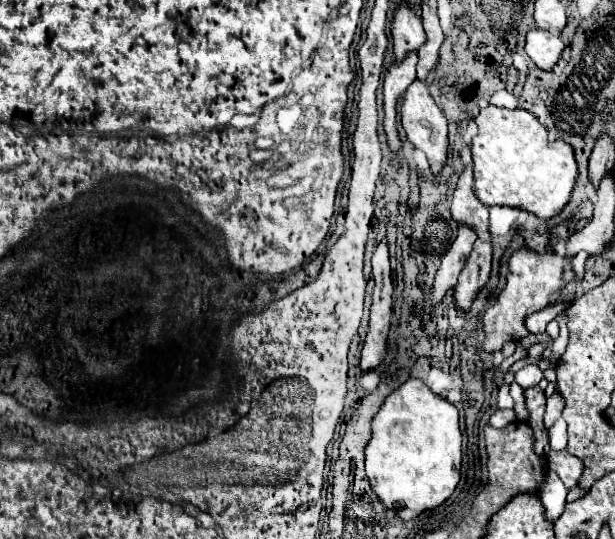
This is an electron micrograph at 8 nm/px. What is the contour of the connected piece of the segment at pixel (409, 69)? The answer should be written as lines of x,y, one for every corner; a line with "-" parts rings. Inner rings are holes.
416,51
408,53
400,63
392,61
392,65
386,69
384,75
384,131
388,135
388,145
392,151
400,151
400,137
396,131
396,101
404,93
406,85
410,85
416,79
416,63
418,55

